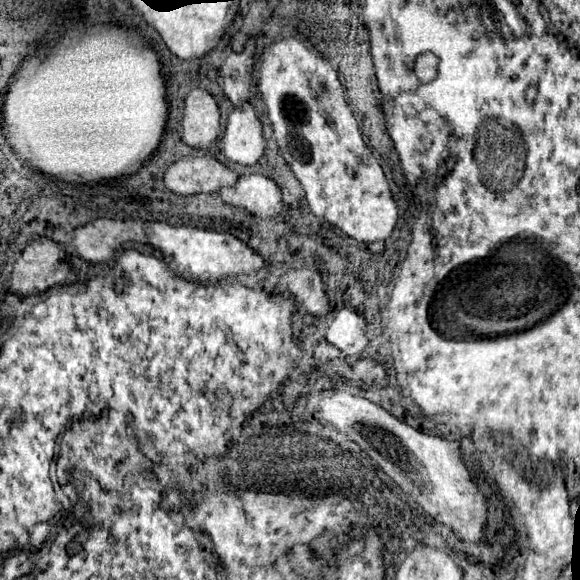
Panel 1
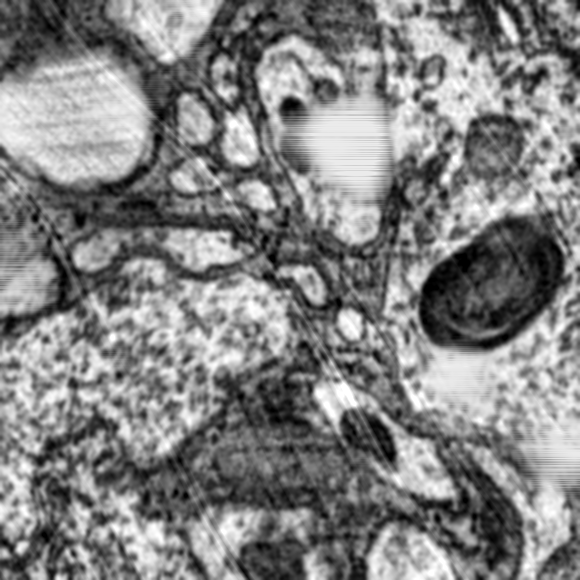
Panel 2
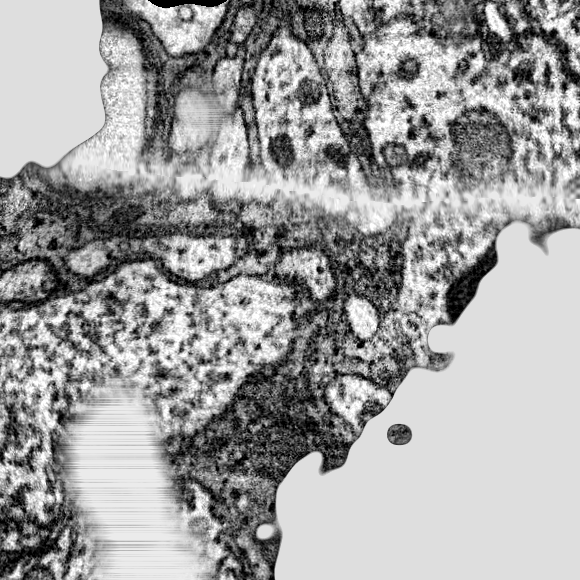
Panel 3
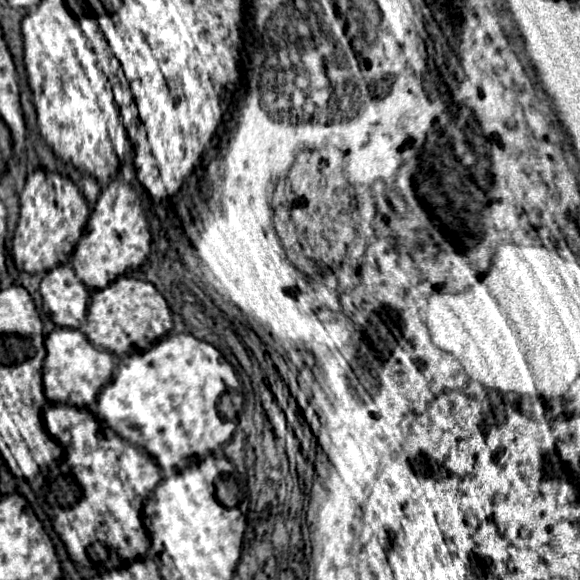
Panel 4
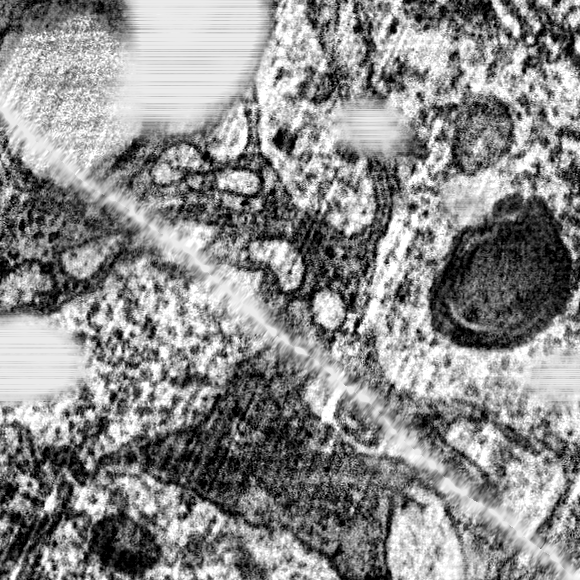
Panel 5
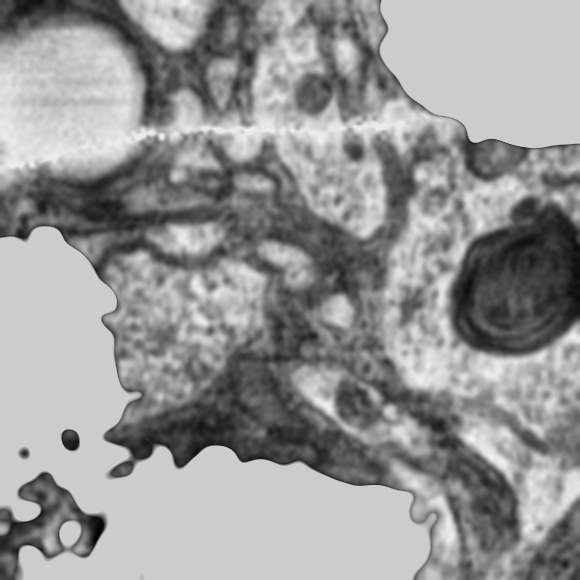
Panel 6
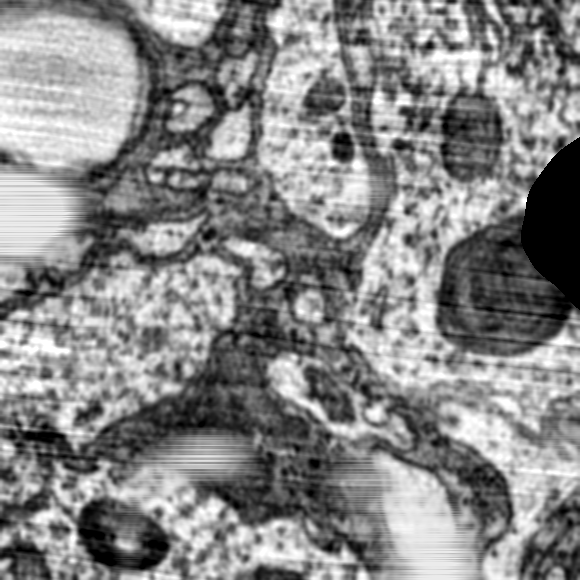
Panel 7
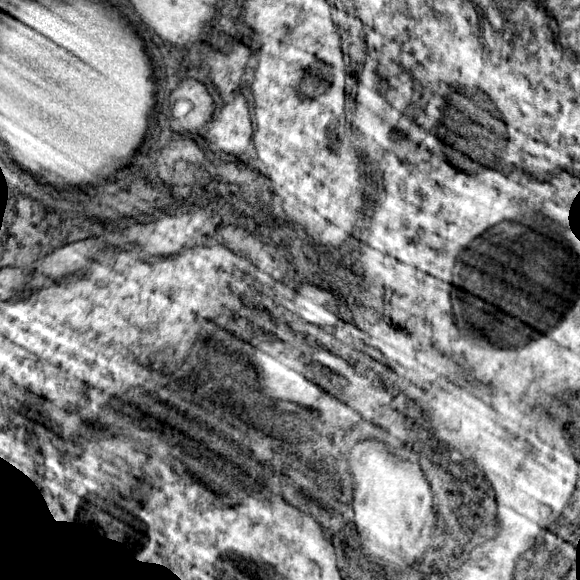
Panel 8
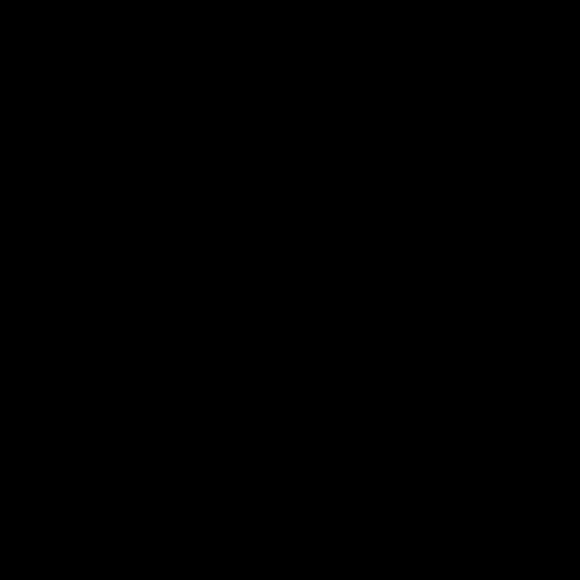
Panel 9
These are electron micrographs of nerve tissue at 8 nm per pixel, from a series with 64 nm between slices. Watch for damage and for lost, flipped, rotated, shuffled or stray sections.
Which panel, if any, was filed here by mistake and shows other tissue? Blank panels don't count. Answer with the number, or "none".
4

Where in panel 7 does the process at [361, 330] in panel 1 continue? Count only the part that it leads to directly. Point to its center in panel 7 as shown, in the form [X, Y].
[309, 306]

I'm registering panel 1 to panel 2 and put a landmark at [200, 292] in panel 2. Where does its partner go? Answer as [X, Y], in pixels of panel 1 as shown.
[193, 300]

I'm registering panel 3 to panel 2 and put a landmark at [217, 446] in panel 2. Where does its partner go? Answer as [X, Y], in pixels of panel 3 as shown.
[248, 445]

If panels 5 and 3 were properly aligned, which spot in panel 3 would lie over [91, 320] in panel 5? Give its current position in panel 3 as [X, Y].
[82, 310]

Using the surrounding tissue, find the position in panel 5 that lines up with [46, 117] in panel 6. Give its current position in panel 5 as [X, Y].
[48, 111]

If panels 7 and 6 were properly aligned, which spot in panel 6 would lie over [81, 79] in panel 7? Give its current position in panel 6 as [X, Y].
[83, 87]

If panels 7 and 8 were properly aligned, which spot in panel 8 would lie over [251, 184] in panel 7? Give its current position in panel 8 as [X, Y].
[256, 178]

